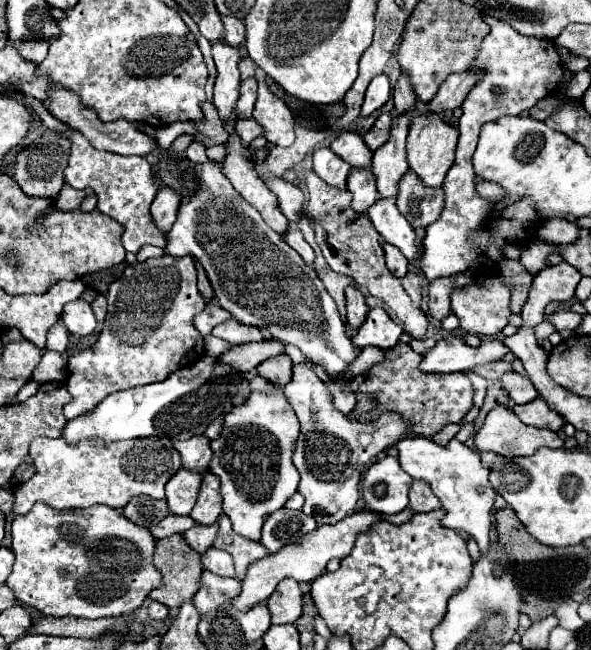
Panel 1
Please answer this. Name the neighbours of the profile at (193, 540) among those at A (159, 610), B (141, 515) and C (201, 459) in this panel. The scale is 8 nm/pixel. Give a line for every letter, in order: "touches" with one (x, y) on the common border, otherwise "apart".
A: apart
B: apart
C: apart

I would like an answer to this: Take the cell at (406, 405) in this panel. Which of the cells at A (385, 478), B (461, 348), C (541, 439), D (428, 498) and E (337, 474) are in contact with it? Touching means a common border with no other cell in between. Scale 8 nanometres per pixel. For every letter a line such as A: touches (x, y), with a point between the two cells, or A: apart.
A: apart
B: touches (437, 372)
C: apart
D: apart
E: touches (379, 417)

